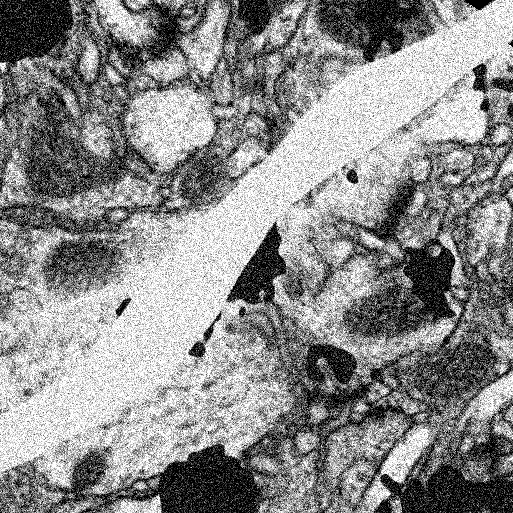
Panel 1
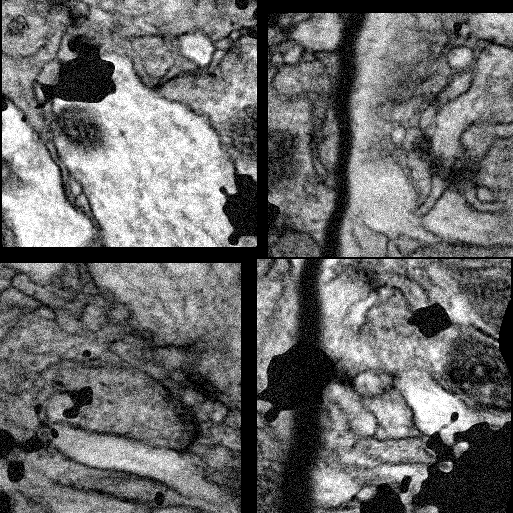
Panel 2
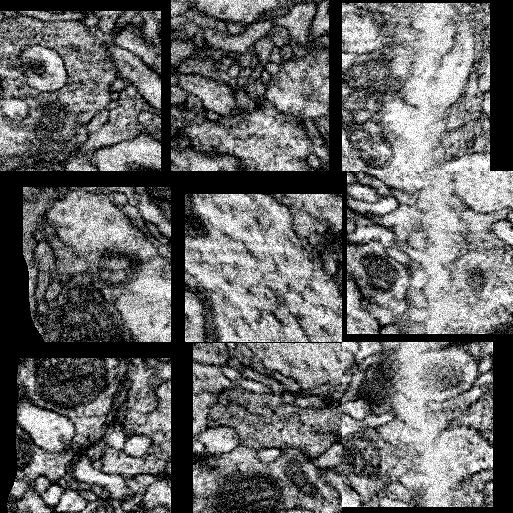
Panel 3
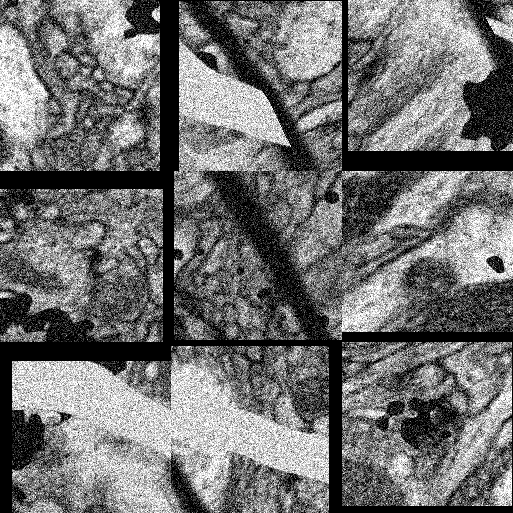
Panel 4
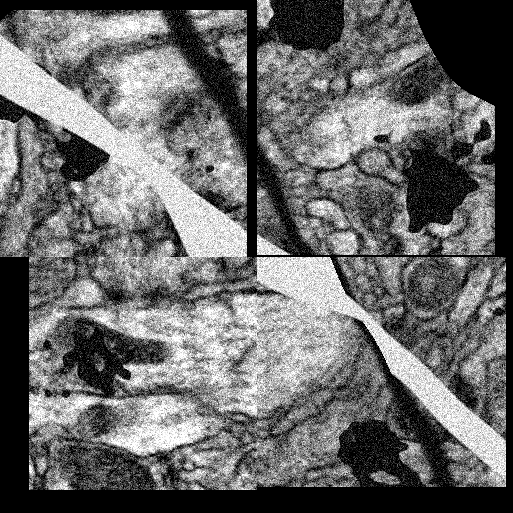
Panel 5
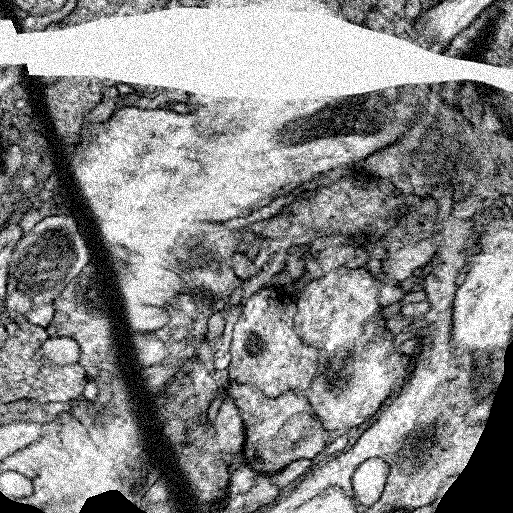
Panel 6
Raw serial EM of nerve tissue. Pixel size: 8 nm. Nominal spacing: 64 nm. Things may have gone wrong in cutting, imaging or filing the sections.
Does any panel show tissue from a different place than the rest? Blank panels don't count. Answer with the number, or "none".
none

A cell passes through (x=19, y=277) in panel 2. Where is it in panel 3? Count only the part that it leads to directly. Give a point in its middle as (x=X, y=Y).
(x=213, y=350)

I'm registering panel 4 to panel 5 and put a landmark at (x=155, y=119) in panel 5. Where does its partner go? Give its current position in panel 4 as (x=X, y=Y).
(x=118, y=5)

